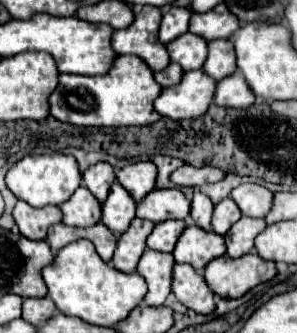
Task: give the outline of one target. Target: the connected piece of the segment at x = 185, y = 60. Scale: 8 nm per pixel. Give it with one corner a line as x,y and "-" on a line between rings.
184,33
178,39
170,41
166,49
174,63
182,65
184,71
192,71
192,69
202,69
208,55
208,41
194,33

